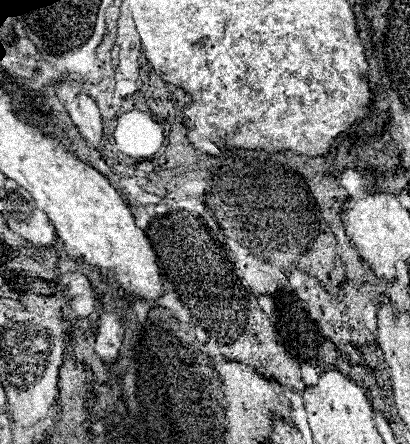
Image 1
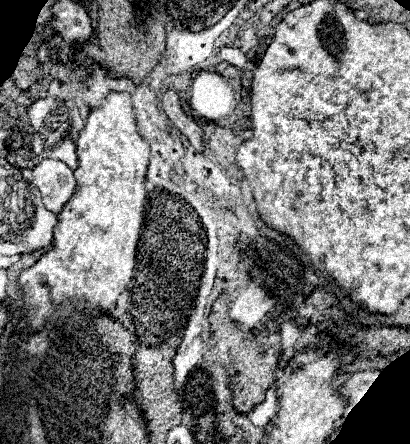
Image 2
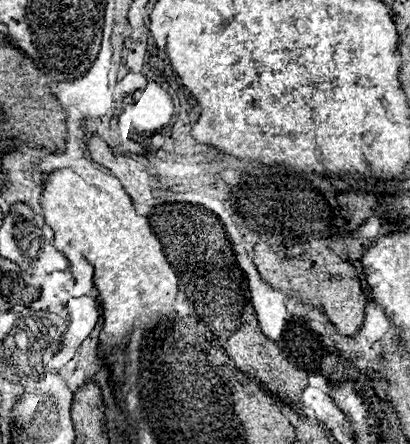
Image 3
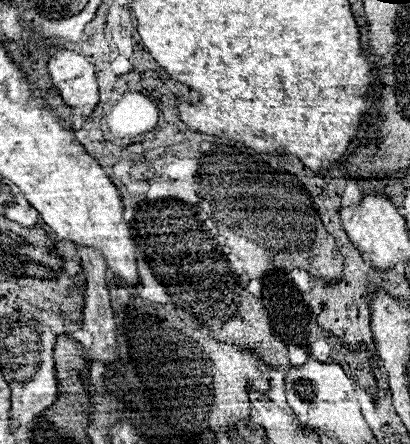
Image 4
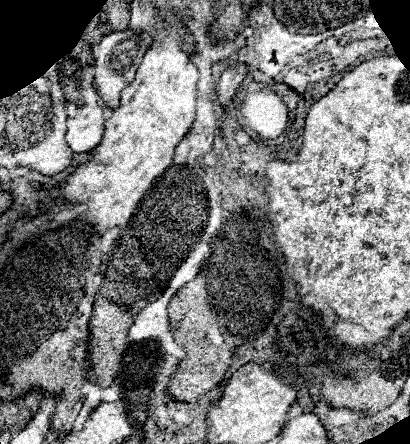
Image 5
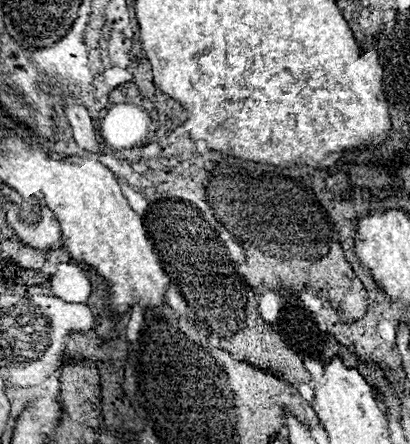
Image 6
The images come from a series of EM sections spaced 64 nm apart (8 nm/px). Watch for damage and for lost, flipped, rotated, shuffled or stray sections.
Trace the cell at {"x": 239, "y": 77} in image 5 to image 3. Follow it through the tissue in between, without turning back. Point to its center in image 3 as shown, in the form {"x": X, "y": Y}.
{"x": 99, "y": 150}

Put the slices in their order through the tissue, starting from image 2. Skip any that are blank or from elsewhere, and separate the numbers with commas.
2, 3, 5, 6, 1, 4

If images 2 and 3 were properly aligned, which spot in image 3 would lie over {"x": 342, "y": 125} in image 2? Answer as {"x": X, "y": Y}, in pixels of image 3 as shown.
{"x": 267, "y": 52}

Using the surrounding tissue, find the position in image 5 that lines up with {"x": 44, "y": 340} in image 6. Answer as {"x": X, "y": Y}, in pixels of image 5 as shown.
{"x": 18, "y": 141}

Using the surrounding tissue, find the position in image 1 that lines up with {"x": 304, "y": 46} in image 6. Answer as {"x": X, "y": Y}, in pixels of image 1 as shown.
{"x": 307, "y": 27}

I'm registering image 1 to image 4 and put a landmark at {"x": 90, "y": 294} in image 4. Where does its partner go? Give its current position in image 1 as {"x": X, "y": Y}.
{"x": 100, "y": 305}

